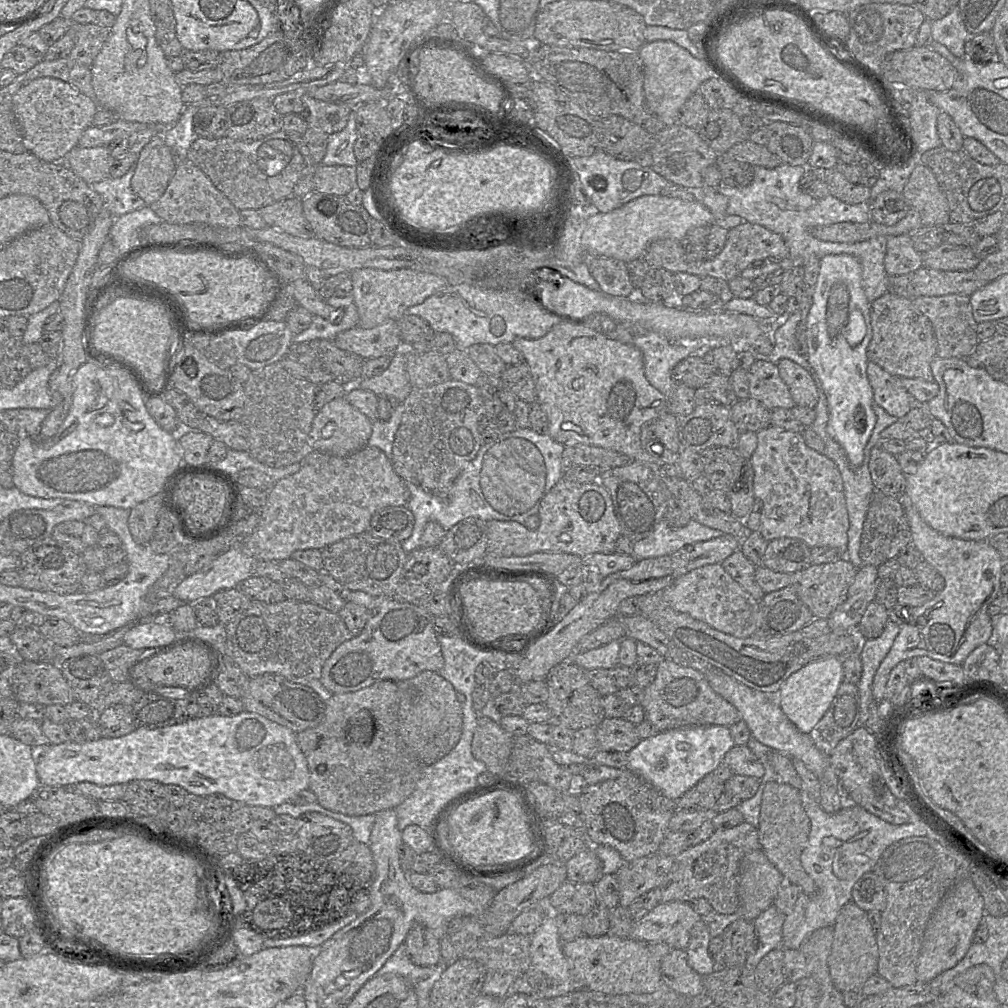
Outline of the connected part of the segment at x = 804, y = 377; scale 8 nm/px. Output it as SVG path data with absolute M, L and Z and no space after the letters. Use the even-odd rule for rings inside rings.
M781 359L777 366L796 406L815 409L818 389L810 372L790 359Z

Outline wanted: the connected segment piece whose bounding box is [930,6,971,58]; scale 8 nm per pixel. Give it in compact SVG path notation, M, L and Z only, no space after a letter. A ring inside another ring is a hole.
M953 6L943 18L931 21L930 38L945 46L956 57L965 57L964 45L969 36L958 6Z

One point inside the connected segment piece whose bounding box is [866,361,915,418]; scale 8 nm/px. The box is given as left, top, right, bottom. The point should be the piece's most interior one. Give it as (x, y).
(889, 393)

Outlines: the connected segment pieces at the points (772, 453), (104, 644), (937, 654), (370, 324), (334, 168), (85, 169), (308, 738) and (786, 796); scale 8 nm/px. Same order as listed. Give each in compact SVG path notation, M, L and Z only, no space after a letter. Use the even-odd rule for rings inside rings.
M770 425L756 432L757 447L750 457L753 467L754 497L763 503L759 533L767 540L792 538L803 541L810 548L827 546L846 556L849 518L843 480L836 464L826 455L809 448L802 432L787 431Z
M125 625L107 634L82 635L80 640L69 647L57 647L55 662L84 654L101 654L124 644L124 637L133 625Z
M906 498L903 500L911 531L911 543L944 579L944 588L923 605L911 610L911 618L900 626L893 645L880 663L872 683L873 700L884 699L890 671L900 662L928 656L934 660L962 665L979 645L992 642L994 630L988 614L991 602L1000 594L1004 559L987 540L965 540L945 536L930 527Z
M359 268L350 273L350 278L352 295L359 313L358 326L362 328L373 328L386 321L398 321L408 308L423 303L429 296L450 285L441 276L411 268Z
M347 165L316 166L314 172L314 190L320 193L346 196L357 187L356 167Z
M76 146L65 155L61 162L87 184L94 184L109 178L114 160L108 147L82 148Z
M390 680L375 682L371 686L355 692L333 694L325 701L325 713L322 722L313 728L296 733L296 741L307 761L309 769L309 789L315 793L317 802L328 810L350 816L376 814L385 809L395 809L412 793L418 780L422 777L424 767L430 766L423 764L419 760L400 734L398 687L396 682Z
M768 782L765 785L758 826L759 842L769 861L783 875L806 895L815 894L817 886L801 865L801 853L810 833L810 819L802 804L801 791L789 784Z

